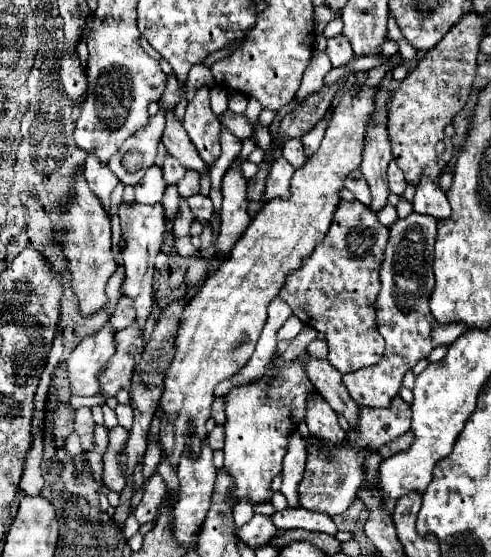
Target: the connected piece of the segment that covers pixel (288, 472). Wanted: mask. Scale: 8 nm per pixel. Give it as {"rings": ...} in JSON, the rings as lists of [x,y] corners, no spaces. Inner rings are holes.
{"rings":[[[293,432],[293,434],[289,436],[289,452],[285,454],[285,460],[283,460],[283,470],[281,470],[283,484],[281,484],[281,490],[279,490],[279,492],[287,498],[287,506],[289,506],[289,508],[301,506],[301,504],[299,504],[297,488],[299,488],[299,482],[301,482],[301,478],[303,478],[305,460],[307,460],[305,444],[303,444],[299,432]]]}

